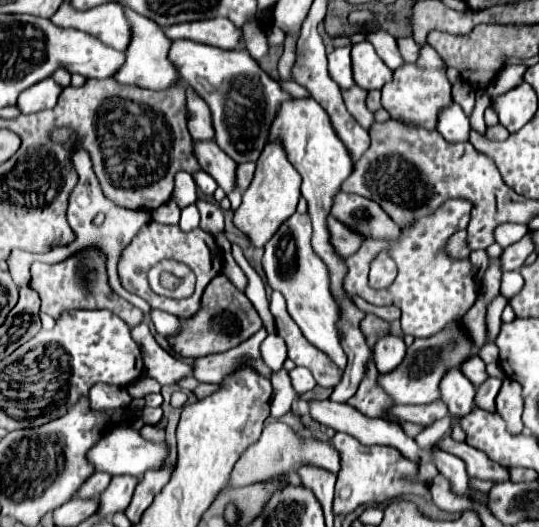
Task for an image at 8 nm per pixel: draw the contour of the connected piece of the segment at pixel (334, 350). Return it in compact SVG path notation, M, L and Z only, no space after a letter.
M291 215L277 233L265 243L263 271L267 285L275 291L281 291L287 301L287 311L293 321L299 325L303 335L311 345L323 351L339 369L347 367L347 355L341 347L339 321L341 321L341 303L331 291L331 279L327 265L315 253L311 245L311 219L309 215Z

